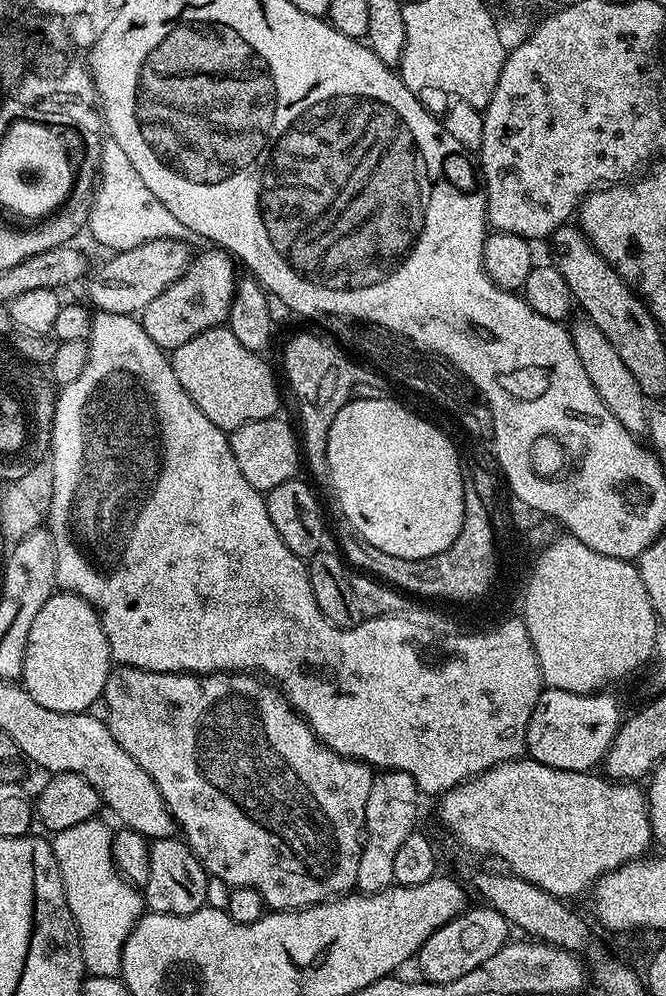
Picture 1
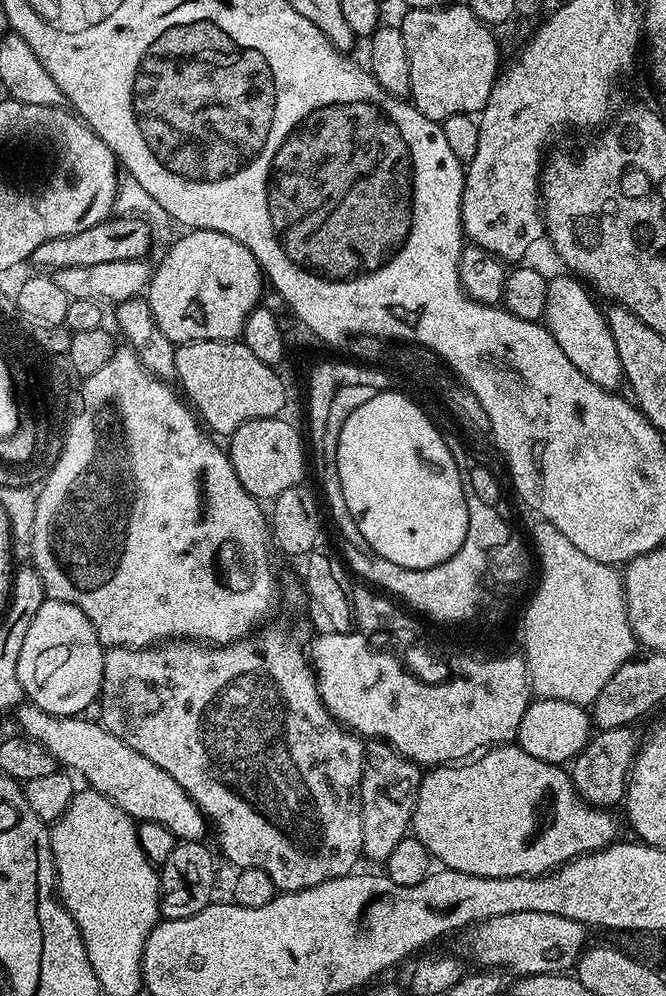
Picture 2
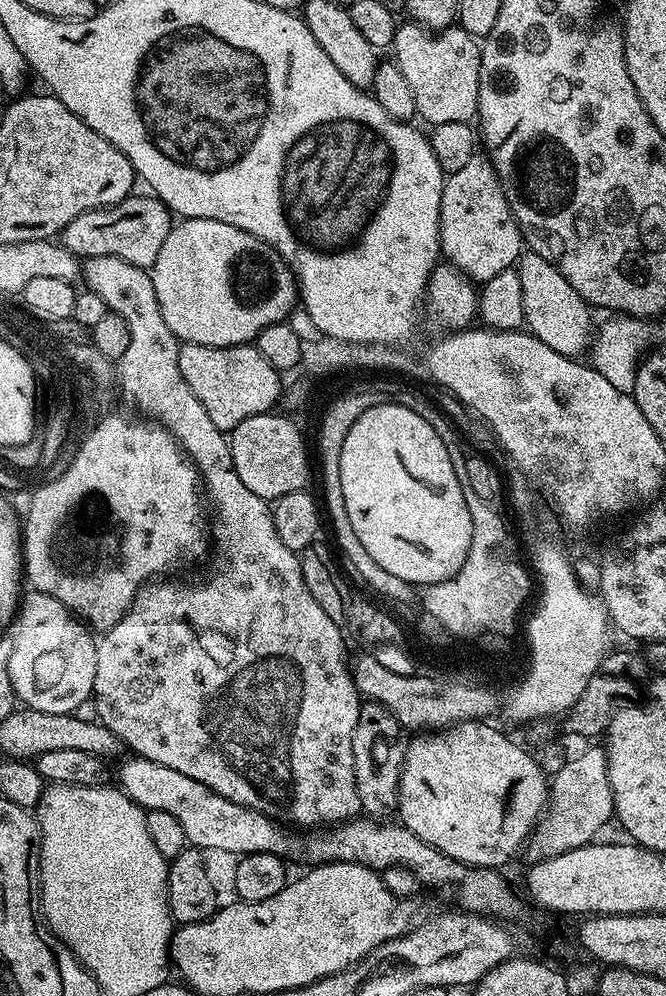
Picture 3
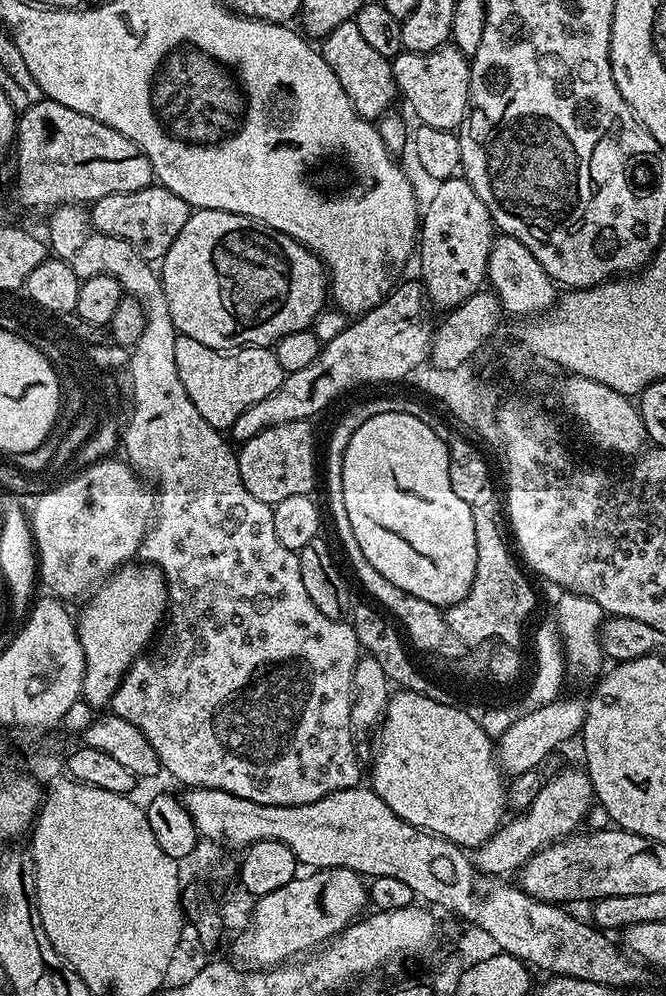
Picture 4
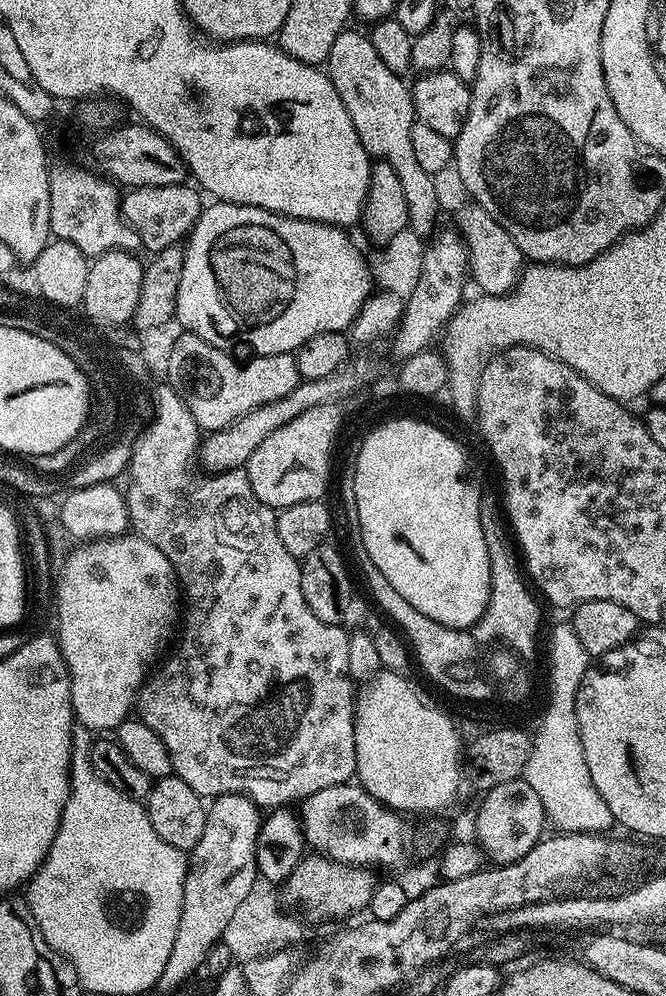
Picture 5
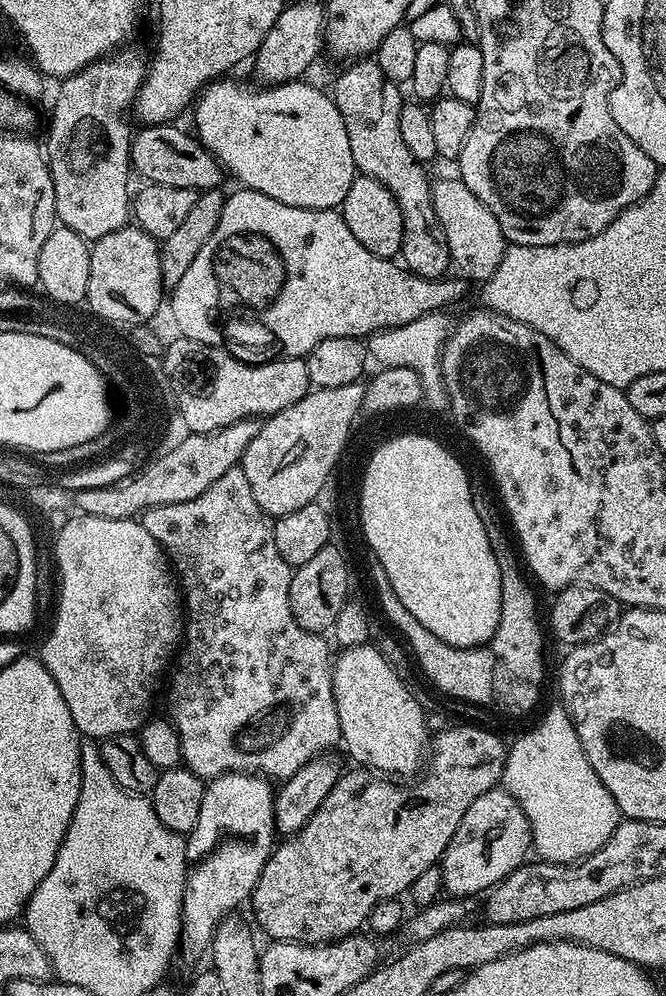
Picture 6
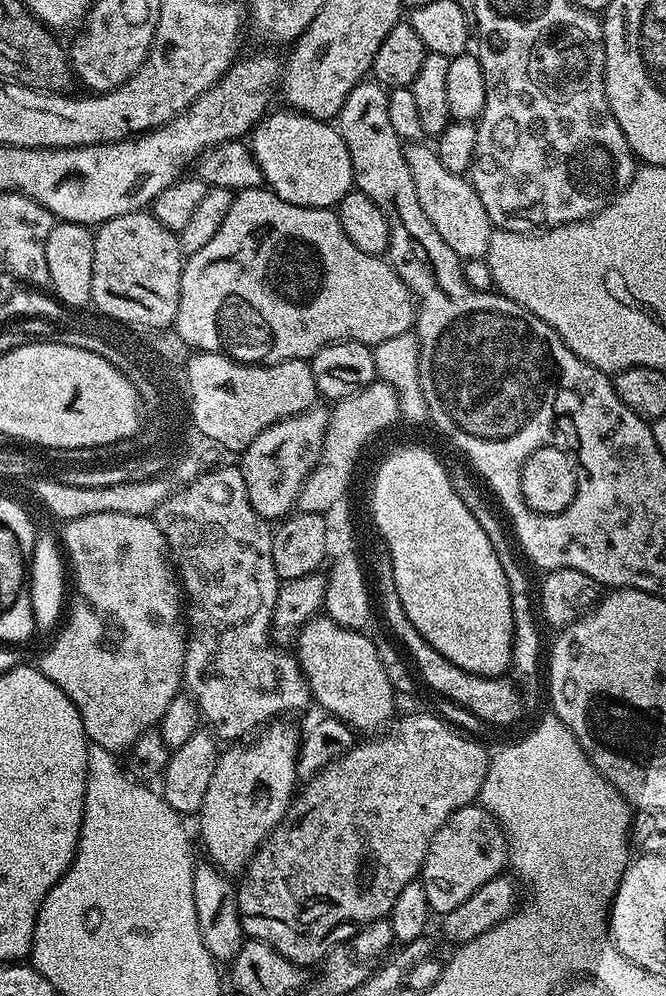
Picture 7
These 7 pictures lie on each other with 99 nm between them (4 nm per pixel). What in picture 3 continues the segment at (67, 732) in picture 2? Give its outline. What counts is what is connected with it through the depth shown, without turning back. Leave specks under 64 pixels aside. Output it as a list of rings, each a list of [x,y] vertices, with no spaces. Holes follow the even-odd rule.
[[[133,755],[131,759],[119,761],[120,791],[148,812],[166,810],[166,814],[174,814],[174,818],[182,822],[189,845],[201,850],[213,848],[216,852],[233,852],[236,858],[252,852],[273,852],[275,856],[283,857],[284,852],[299,850],[299,842],[284,832],[288,831],[285,825],[266,813],[230,802],[230,798],[222,798],[222,794],[202,786],[202,782],[194,782],[194,778],[186,778],[186,774],[178,774],[178,770],[170,770],[170,766],[150,762],[144,756]]]

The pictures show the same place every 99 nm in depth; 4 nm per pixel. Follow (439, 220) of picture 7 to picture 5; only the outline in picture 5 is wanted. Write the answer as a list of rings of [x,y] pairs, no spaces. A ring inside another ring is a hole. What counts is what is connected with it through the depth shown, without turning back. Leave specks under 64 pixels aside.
[[[468,202],[468,205],[457,214],[454,227],[468,248],[468,270],[471,283],[476,283],[480,287],[479,291],[485,296],[501,296],[511,292],[520,281],[520,273],[526,267],[526,257],[518,250],[514,238],[510,238],[510,234],[506,234],[506,230],[502,230],[502,226],[498,226],[498,222],[494,222],[494,218],[490,218],[490,214],[486,214],[486,210],[482,210],[475,202]]]

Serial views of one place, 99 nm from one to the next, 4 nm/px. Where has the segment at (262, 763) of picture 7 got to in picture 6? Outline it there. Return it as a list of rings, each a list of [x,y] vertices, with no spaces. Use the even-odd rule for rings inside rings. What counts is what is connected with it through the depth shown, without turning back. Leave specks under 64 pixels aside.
[[[227,772],[209,779],[204,789],[202,810],[192,832],[186,836],[188,877],[184,883],[184,901],[180,919],[179,959],[192,964],[209,955],[216,927],[237,911],[240,903],[247,901],[256,888],[264,864],[274,847],[274,788],[265,777],[250,772]]]

